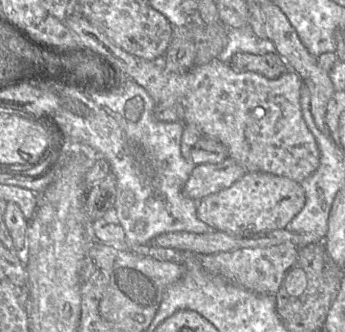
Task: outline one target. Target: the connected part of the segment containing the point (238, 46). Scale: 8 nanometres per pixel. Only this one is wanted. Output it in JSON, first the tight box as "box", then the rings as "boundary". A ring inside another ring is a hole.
{"box":[218,26,273,63],"boundary":[[[250,26],[228,28],[227,44],[218,59],[230,63],[232,57],[240,52],[265,54],[273,51],[273,43],[268,39],[259,38]]]}

